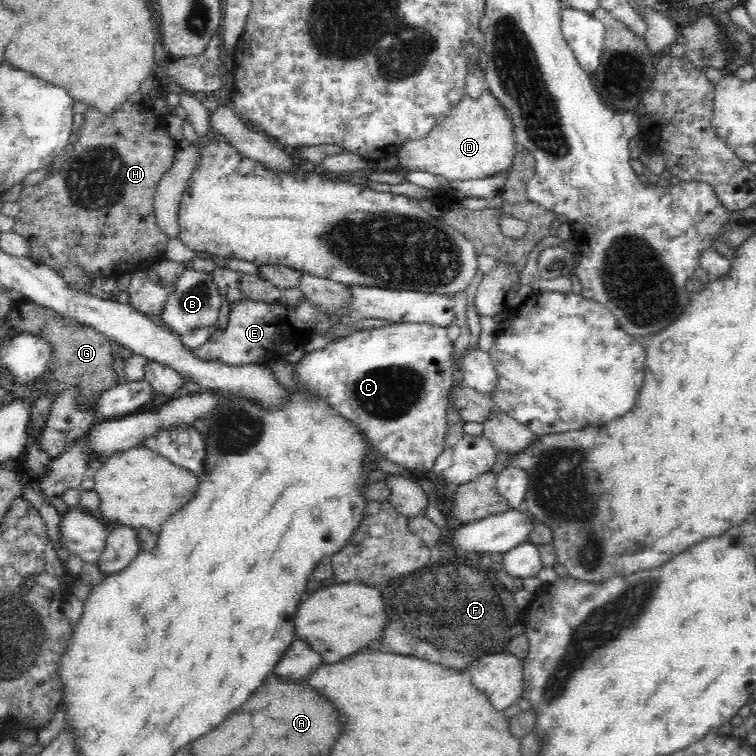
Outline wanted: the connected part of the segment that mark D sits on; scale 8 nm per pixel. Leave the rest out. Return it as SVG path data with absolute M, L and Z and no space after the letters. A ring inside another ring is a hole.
M484 90L478 98L472 98L468 93L464 94L458 102L447 110L447 113L435 122L430 132L424 138L417 138L412 142L404 142L404 146L396 150L398 165L396 171L407 173L412 171L426 171L444 178L449 185L455 180L467 181L468 179L486 178L507 172L516 156L516 134L512 126L512 118L508 110L498 102L498 98Z

